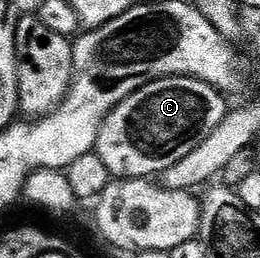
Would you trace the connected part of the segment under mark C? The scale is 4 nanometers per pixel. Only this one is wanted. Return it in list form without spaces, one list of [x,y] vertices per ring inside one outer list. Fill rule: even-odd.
[[[170,75],[164,79],[154,79],[144,87],[138,87],[125,101],[121,101],[107,115],[98,131],[94,153],[103,161],[112,178],[146,179],[168,171],[185,153],[193,153],[197,145],[226,117],[229,103],[224,96],[207,83],[190,79],[188,75]]]

